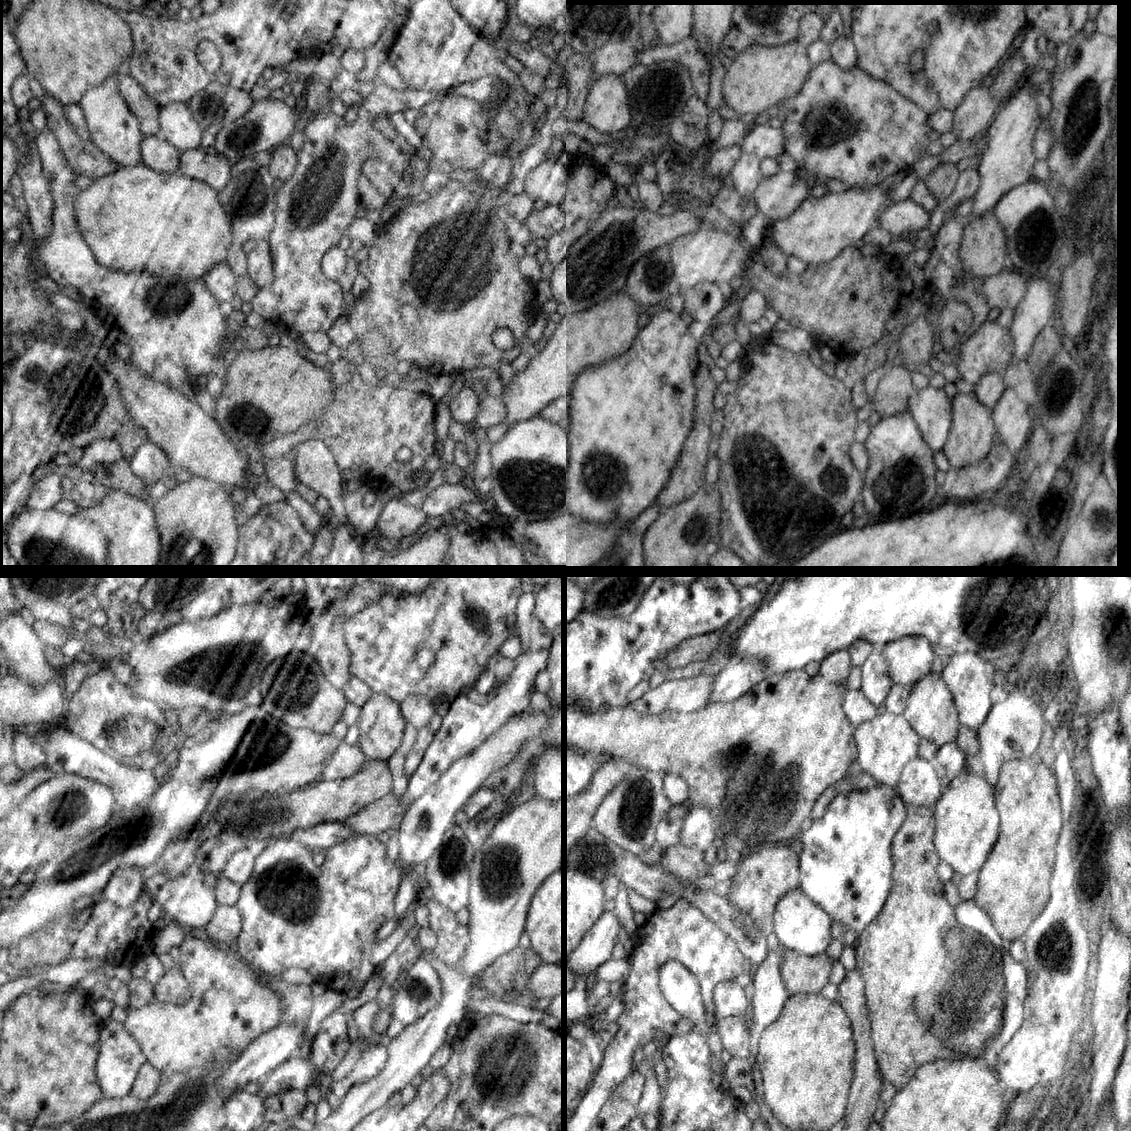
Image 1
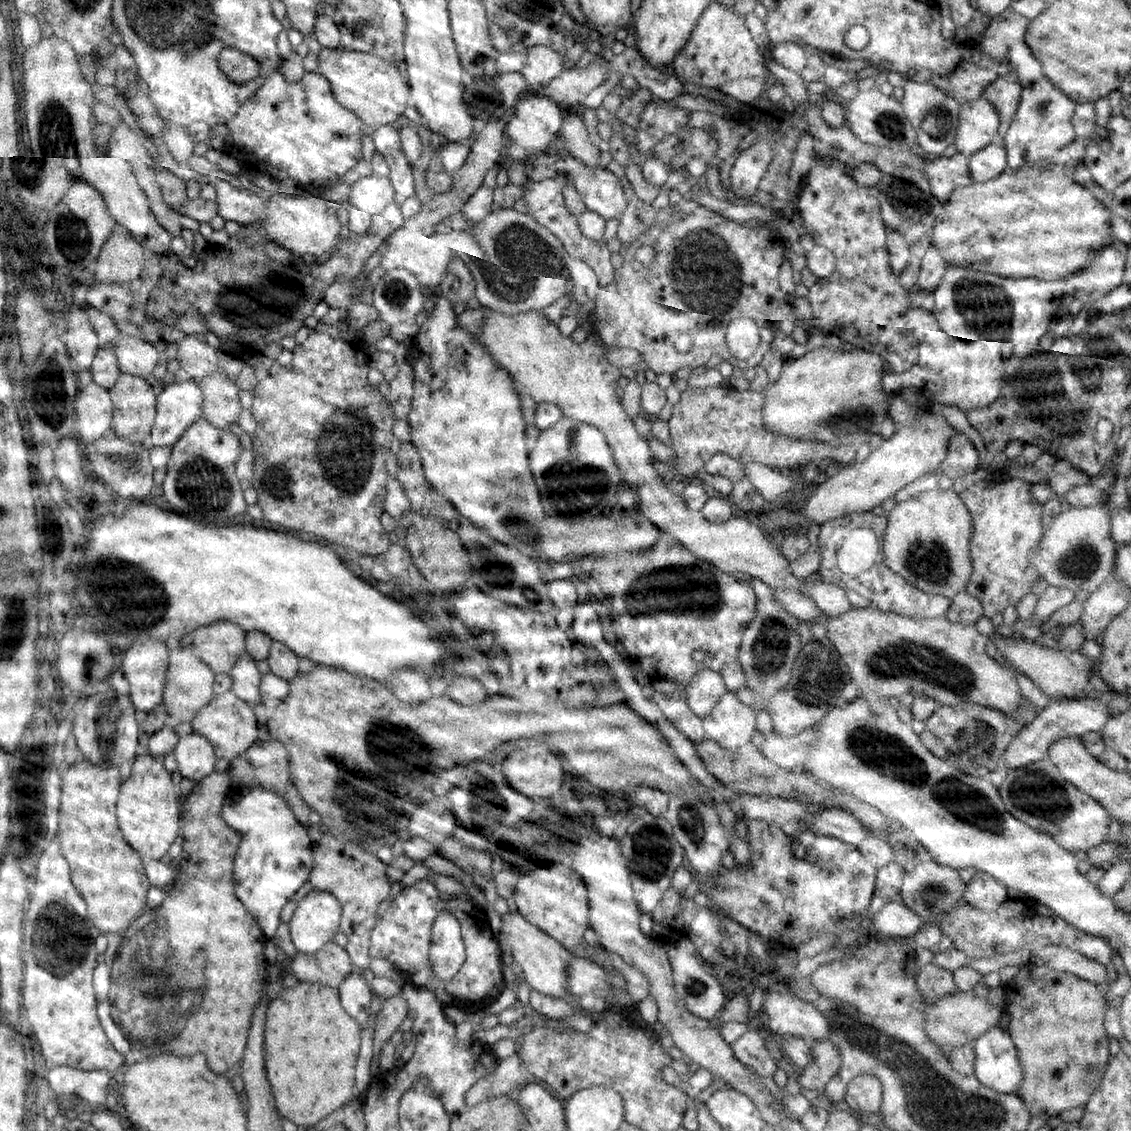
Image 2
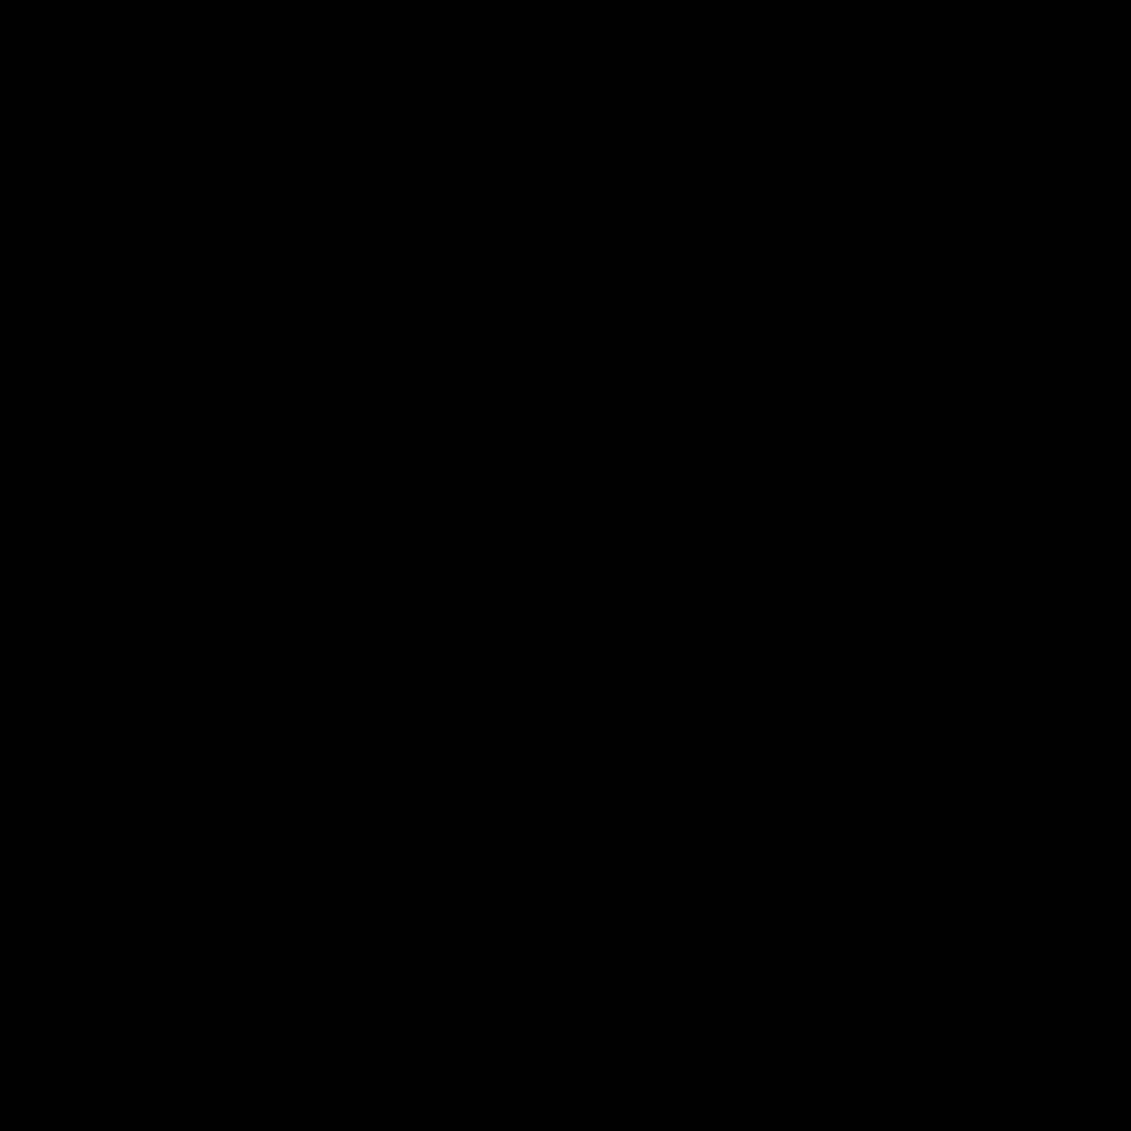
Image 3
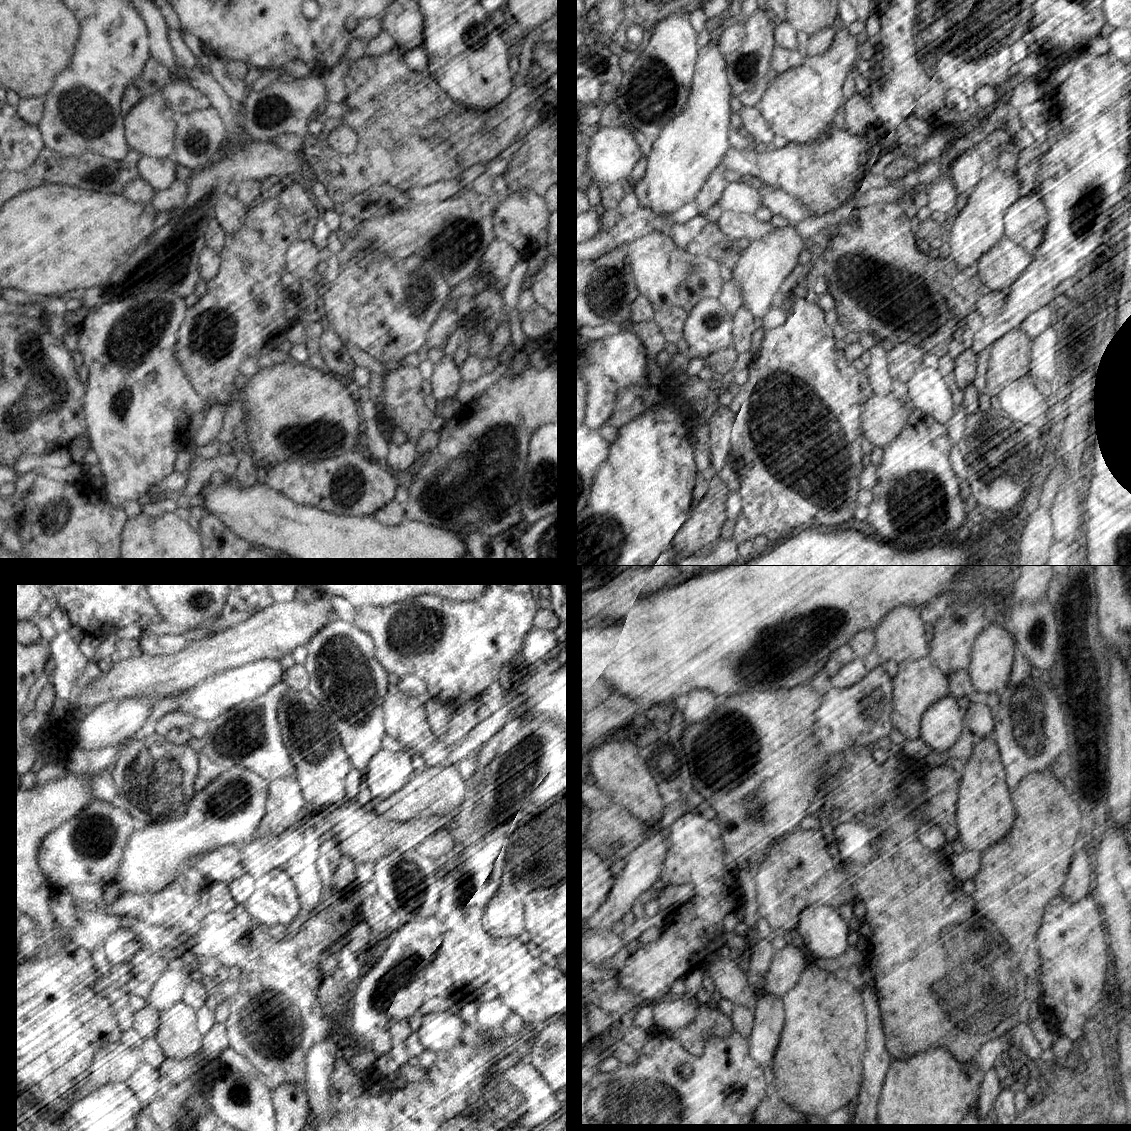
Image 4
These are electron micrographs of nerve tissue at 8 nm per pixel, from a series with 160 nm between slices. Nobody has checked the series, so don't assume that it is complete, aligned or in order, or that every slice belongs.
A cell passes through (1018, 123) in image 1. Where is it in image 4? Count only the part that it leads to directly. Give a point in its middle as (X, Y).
(981, 225)

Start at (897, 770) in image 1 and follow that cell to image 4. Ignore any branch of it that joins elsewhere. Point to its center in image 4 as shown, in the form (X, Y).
(918, 683)

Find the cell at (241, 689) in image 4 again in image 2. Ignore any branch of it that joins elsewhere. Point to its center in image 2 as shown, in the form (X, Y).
(802, 610)

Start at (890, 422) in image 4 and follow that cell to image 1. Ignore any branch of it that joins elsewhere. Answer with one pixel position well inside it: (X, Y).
(894, 390)

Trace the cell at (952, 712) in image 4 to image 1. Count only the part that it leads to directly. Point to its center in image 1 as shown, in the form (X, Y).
(918, 785)

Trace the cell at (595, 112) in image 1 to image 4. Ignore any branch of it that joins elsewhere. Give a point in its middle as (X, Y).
(613, 154)

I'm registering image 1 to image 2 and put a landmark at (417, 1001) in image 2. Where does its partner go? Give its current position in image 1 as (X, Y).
(698, 1015)

